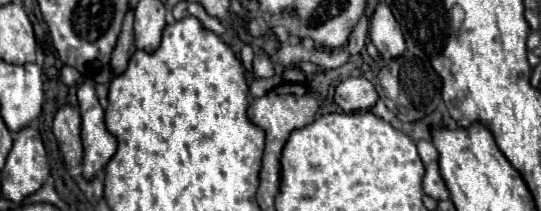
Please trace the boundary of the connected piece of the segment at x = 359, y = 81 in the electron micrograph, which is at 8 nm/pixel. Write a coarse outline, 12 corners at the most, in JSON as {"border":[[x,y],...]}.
{"border":[[364,76],[336,86],[334,102],[344,112],[368,110],[378,92]]}

